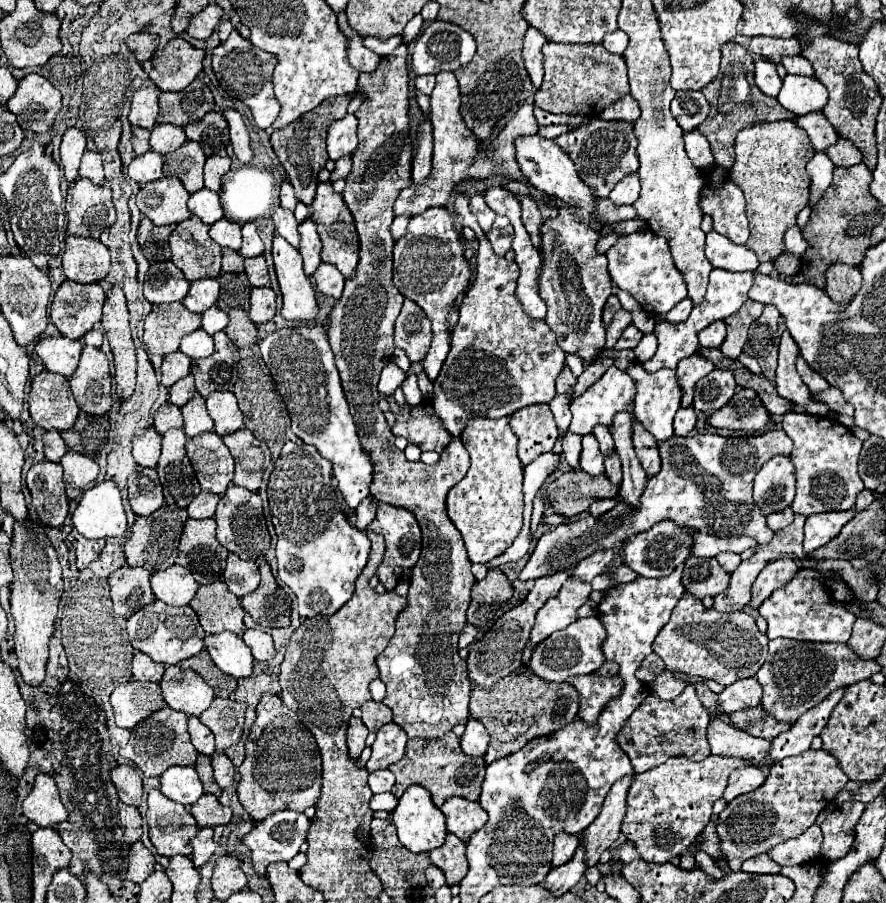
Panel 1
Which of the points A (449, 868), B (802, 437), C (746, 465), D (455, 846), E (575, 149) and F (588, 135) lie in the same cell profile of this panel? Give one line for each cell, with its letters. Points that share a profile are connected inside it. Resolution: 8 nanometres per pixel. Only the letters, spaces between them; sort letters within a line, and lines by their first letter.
A D
B
C
E F

